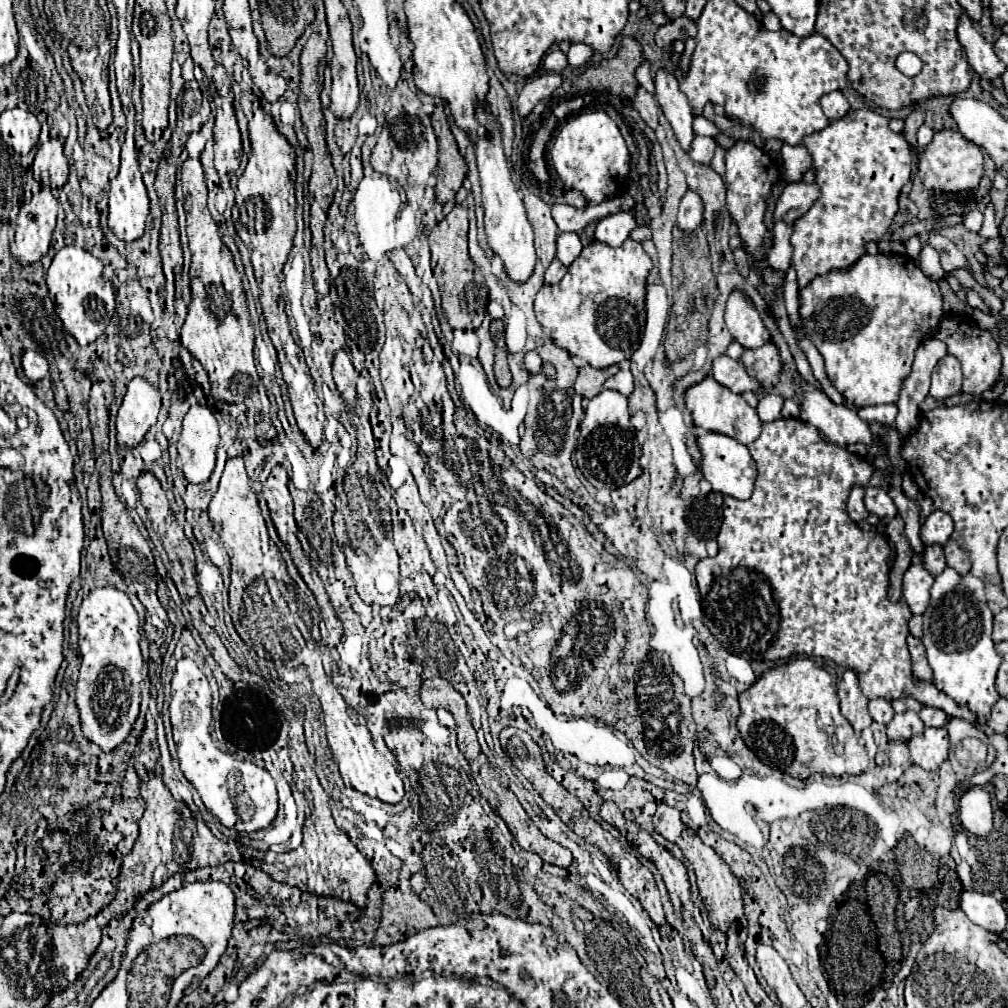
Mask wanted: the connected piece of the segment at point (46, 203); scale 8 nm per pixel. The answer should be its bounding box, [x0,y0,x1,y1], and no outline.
[13,190,57,266]

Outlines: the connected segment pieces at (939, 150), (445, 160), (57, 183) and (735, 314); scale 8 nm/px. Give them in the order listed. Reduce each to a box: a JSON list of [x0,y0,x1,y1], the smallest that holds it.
[[919,130,983,192],[431,104,467,204],[33,138,69,190],[725,292,765,350]]

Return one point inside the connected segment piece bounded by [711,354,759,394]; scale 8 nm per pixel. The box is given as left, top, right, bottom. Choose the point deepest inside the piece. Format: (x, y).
(726, 371)

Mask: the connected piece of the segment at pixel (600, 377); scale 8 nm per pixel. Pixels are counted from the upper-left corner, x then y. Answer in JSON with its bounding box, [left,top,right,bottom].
[575,366,613,398]

